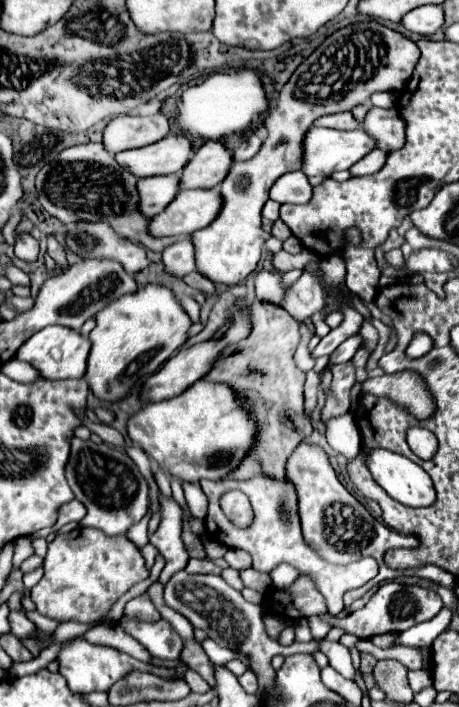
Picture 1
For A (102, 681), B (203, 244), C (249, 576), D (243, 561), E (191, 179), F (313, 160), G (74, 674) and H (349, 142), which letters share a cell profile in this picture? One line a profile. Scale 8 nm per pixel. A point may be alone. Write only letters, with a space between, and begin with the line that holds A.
A G
B
C
D
E
F H

